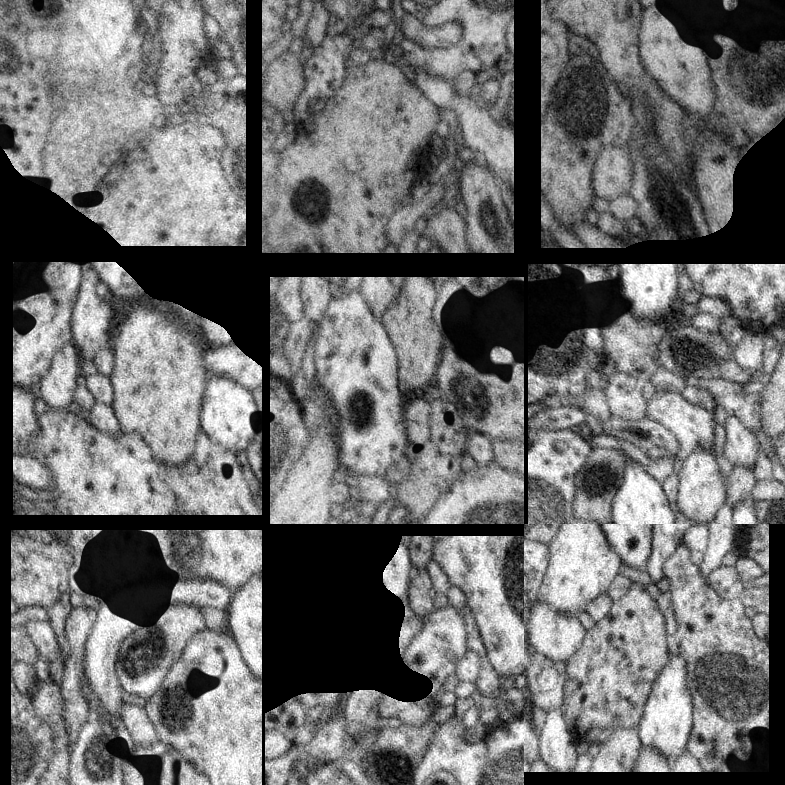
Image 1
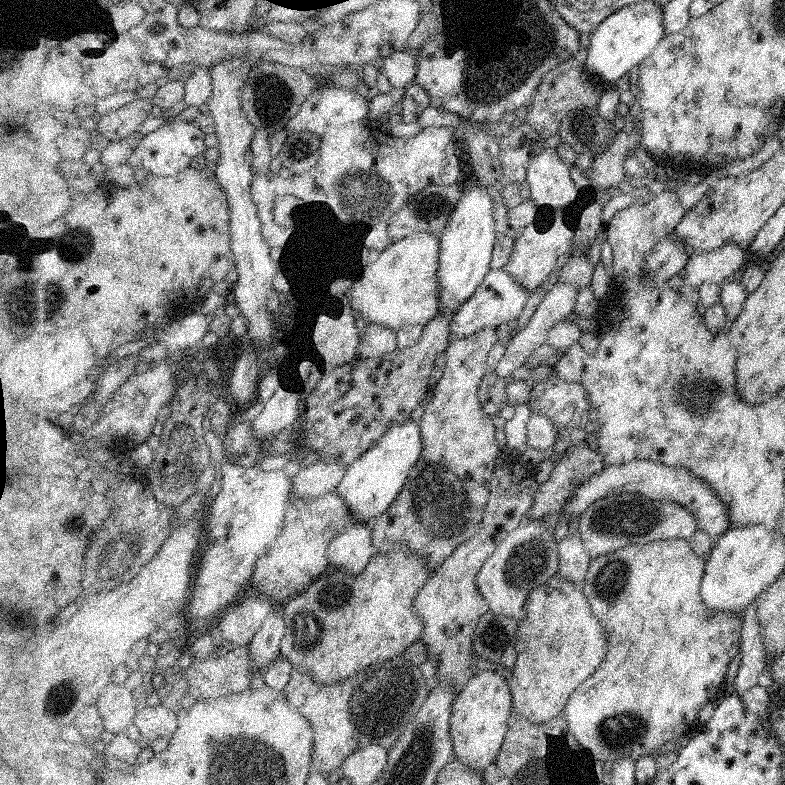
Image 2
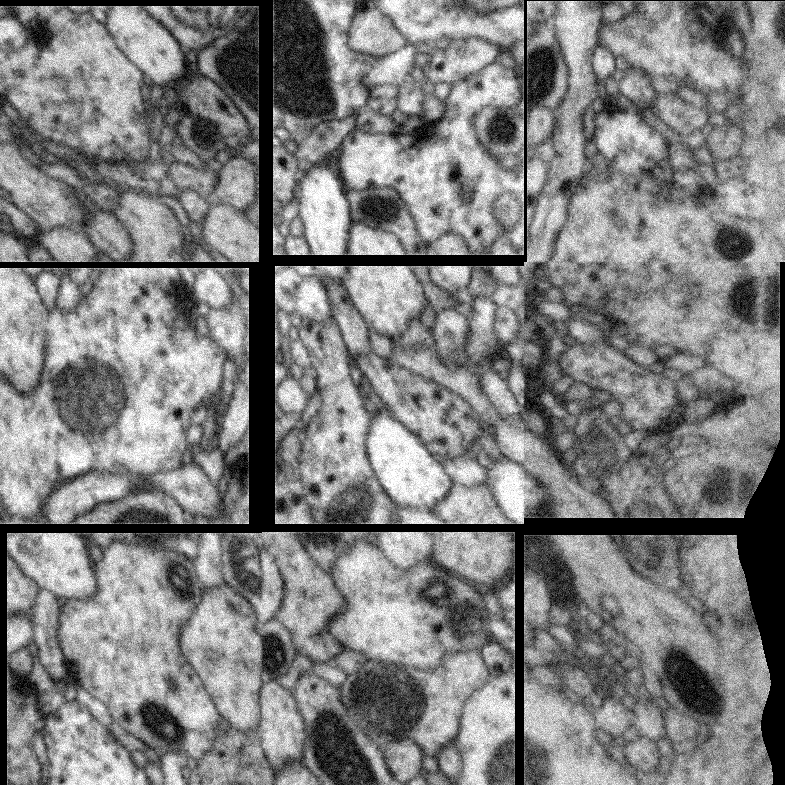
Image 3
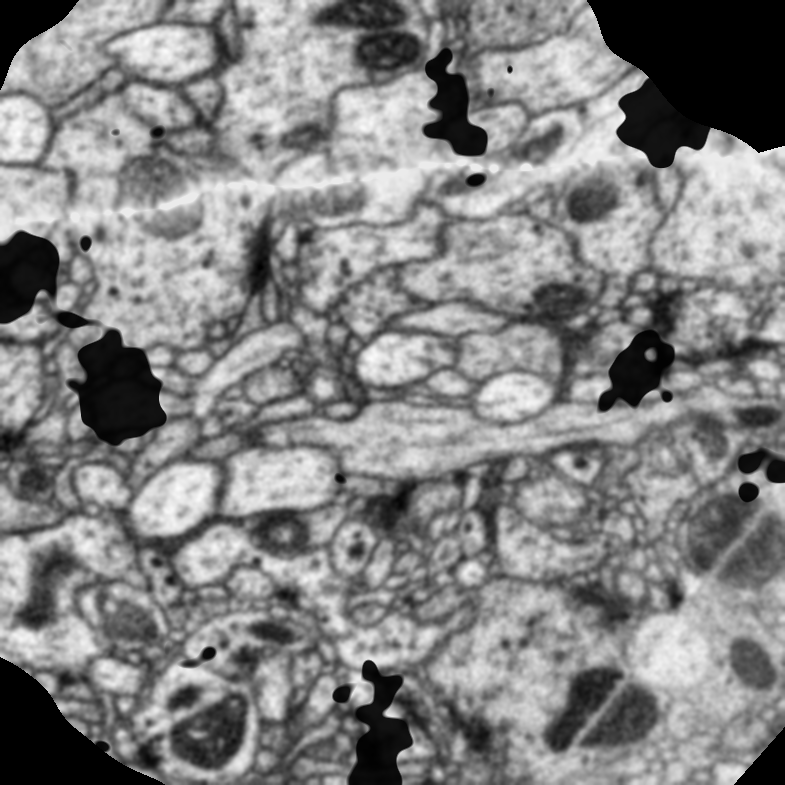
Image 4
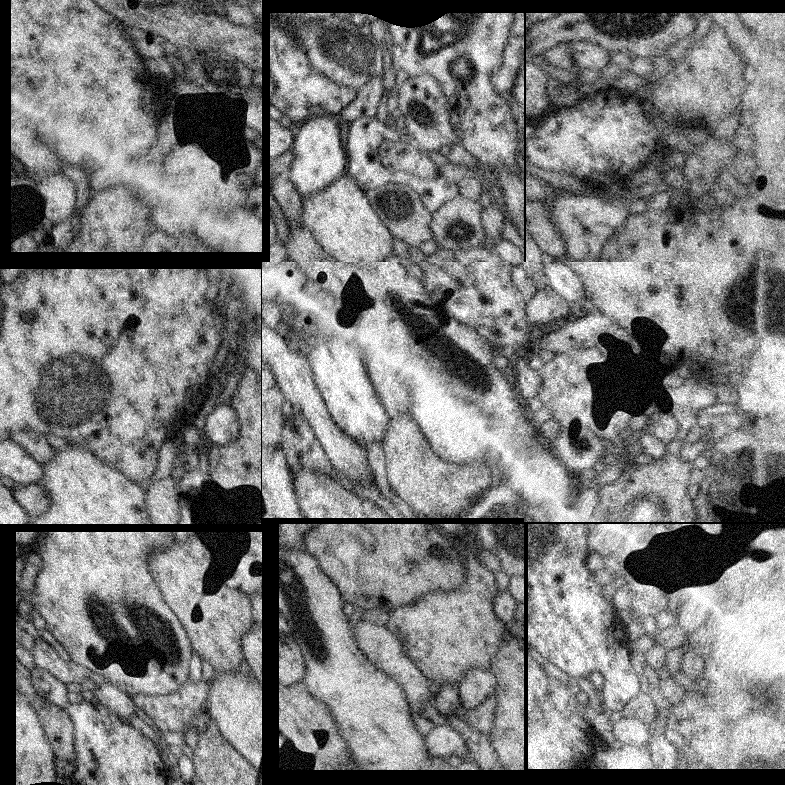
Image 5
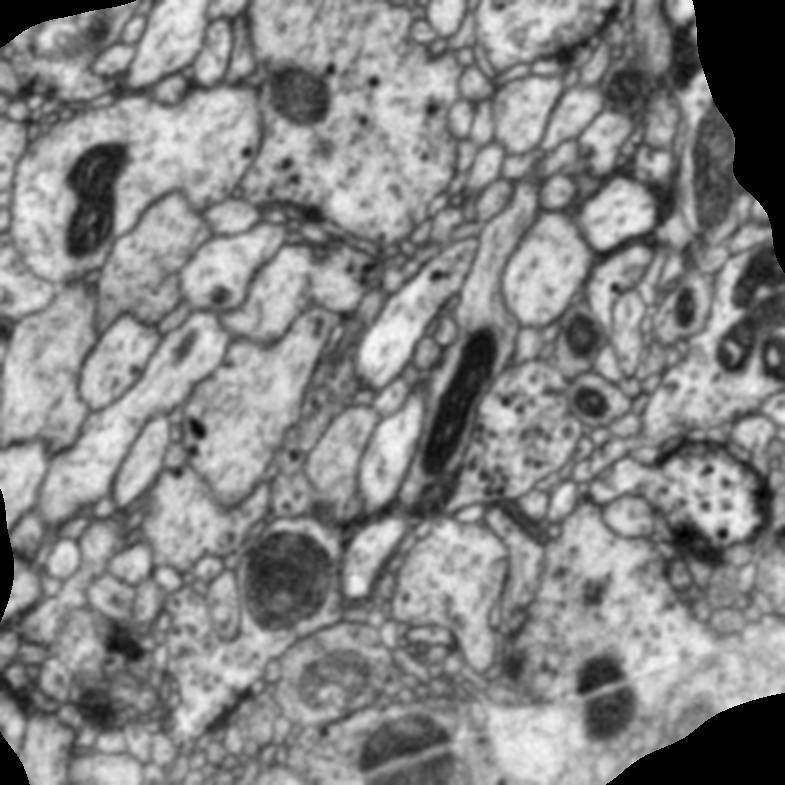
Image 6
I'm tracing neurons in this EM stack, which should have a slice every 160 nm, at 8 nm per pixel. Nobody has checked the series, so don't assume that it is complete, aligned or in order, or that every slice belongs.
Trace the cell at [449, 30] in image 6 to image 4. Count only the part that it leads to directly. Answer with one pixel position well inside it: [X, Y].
[64, 296]

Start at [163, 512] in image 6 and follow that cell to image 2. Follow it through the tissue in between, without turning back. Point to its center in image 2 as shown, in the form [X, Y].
[383, 701]

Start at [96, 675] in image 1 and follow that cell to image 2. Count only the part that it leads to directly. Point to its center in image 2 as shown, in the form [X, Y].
[653, 481]

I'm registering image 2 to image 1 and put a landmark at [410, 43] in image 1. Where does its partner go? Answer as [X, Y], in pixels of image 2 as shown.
[246, 189]

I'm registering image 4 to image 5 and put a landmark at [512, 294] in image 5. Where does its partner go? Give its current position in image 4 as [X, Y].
[443, 528]

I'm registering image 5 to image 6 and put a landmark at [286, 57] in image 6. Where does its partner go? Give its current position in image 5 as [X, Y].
[27, 387]

